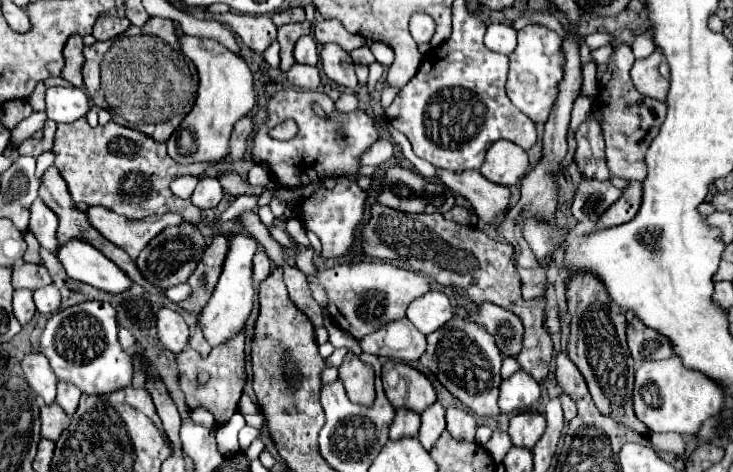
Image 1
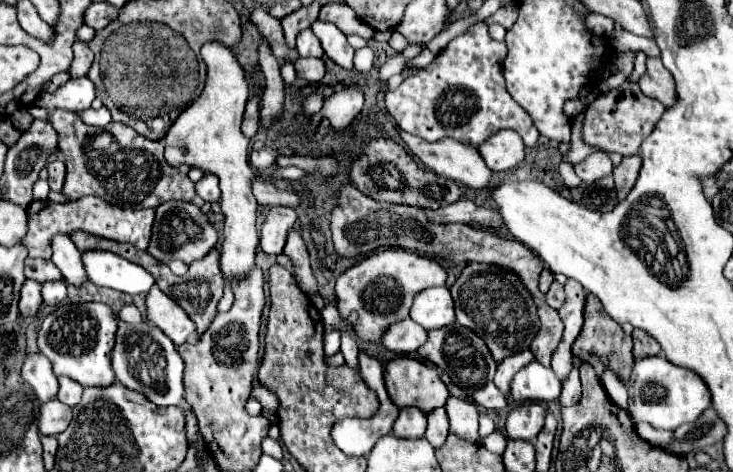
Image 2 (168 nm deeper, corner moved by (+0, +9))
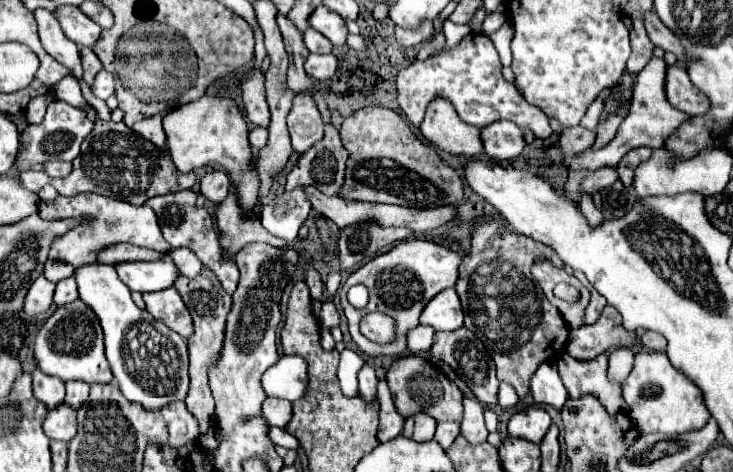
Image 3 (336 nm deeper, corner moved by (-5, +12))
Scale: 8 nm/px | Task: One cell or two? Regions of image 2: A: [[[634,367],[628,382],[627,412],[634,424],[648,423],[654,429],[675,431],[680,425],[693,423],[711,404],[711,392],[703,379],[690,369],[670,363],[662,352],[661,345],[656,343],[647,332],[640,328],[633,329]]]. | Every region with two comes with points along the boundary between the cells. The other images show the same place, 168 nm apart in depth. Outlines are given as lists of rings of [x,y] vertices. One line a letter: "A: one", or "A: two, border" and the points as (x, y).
A: two, border (662, 353), (648, 356), (634, 360)

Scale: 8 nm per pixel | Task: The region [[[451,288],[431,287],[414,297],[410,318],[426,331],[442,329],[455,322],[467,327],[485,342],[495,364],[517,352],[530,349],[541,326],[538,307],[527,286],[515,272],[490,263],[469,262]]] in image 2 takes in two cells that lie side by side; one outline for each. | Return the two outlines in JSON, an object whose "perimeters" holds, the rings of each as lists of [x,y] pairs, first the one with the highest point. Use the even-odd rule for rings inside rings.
{"perimeters":[[[[469,262],[451,285],[456,322],[485,342],[495,364],[517,352],[530,349],[541,326],[538,307],[527,286],[515,272],[490,263]]],[[[437,286],[419,292],[414,297],[410,318],[428,332],[455,323],[456,313],[450,289]]]]}

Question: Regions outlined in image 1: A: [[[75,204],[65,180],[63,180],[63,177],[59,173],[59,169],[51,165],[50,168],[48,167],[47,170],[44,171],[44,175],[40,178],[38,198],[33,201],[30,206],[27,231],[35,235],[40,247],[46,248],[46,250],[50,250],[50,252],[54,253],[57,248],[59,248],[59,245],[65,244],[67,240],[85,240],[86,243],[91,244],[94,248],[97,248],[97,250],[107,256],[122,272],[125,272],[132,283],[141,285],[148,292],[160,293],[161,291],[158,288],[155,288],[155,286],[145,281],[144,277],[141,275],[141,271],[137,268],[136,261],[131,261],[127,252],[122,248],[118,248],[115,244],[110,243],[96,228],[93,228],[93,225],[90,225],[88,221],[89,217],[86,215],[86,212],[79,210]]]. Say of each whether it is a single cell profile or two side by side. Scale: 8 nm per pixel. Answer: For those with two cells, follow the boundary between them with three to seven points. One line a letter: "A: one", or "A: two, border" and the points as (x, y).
A: two, border (38, 198), (57, 218), (58, 223), (55, 236), (59, 244)

